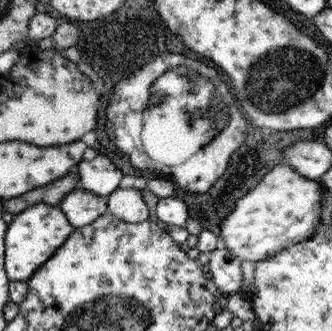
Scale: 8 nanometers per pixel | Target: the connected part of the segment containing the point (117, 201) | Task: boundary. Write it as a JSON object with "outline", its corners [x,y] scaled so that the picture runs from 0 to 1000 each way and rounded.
{"outline":[[[352,568],[316,601],[322,637],[370,671],[419,677],[449,659],[449,625],[431,613],[413,571]]]}

